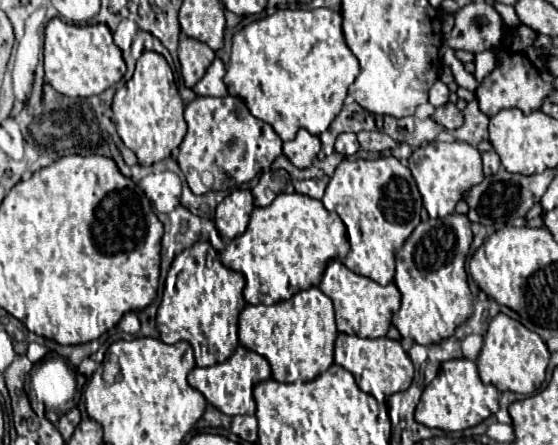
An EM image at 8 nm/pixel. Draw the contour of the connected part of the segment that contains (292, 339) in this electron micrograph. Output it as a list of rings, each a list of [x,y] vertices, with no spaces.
[[[318,287],[300,291],[296,297],[270,307],[246,305],[238,323],[240,345],[266,357],[276,381],[286,381],[286,375],[300,375],[308,381],[308,377],[324,373],[334,363],[336,335],[332,301]]]

